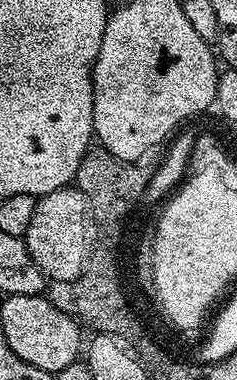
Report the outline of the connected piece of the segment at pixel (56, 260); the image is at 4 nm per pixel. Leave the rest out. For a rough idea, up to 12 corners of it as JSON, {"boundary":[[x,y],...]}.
{"boundary":[[74,185],[39,196],[24,248],[45,280],[79,270],[83,223]]}

